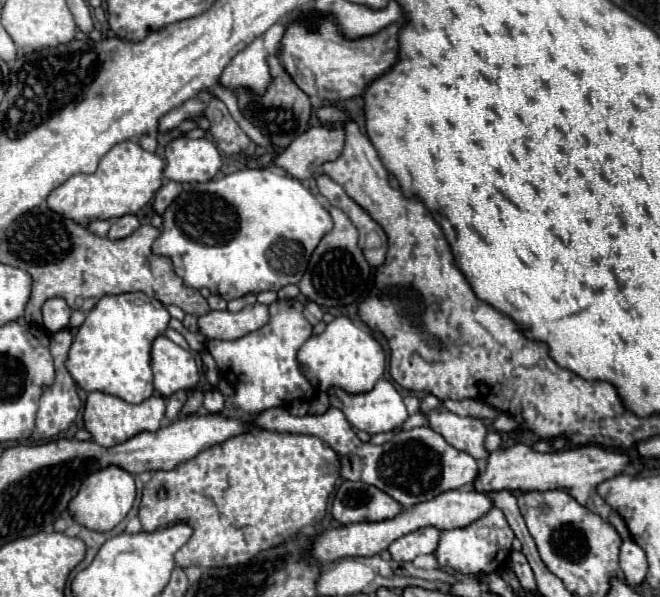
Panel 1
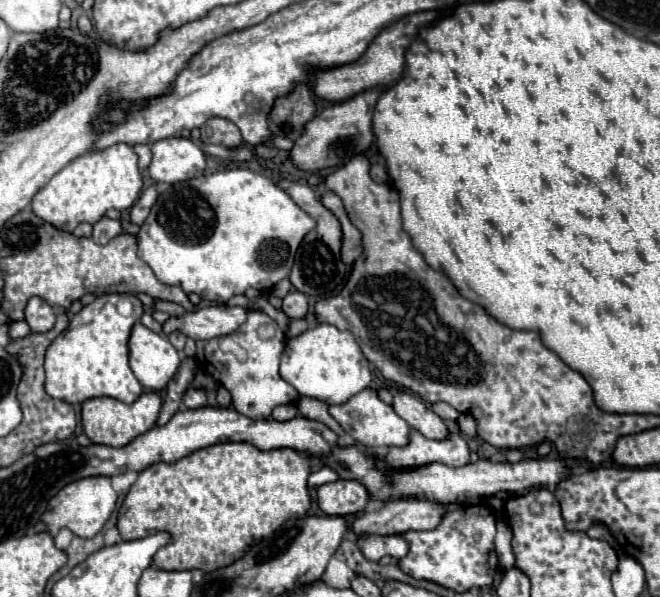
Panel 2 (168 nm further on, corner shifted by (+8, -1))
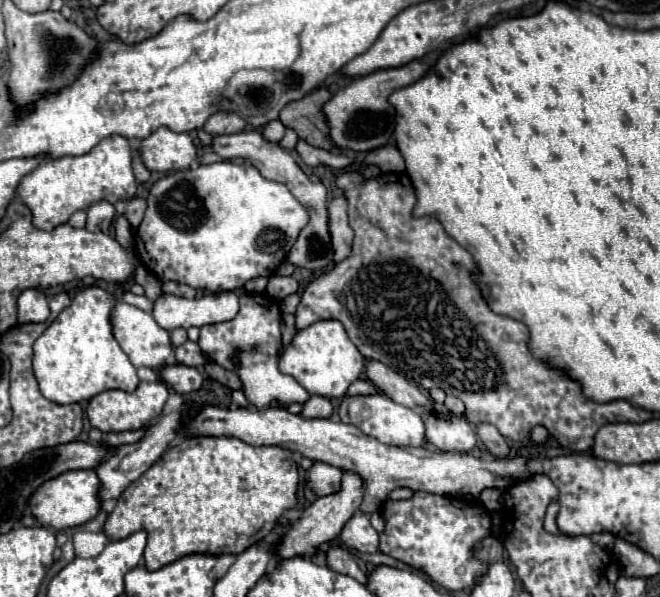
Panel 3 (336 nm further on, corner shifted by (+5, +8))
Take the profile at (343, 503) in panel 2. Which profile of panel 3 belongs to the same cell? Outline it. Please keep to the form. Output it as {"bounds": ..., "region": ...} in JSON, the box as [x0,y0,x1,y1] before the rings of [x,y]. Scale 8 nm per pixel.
{"bounds":[309,461,343,497],"region":[[[317,461],[309,469],[309,487],[315,491],[317,497],[325,497],[341,489],[341,477],[343,477],[341,469]]]}

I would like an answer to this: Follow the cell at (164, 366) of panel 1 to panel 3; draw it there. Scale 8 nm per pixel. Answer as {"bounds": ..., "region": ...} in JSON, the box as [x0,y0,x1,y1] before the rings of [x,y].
{"bounds":[111,301,173,371],"region":[[[119,301],[115,305],[115,309],[113,309],[111,321],[113,321],[113,329],[115,329],[117,343],[127,353],[129,361],[135,367],[149,367],[153,371],[161,371],[167,365],[167,359],[169,359],[169,355],[173,351],[171,333],[165,331],[163,327],[159,327],[151,313],[145,313],[145,311],[137,309],[137,307],[133,307],[133,305],[127,305],[127,303]]]}

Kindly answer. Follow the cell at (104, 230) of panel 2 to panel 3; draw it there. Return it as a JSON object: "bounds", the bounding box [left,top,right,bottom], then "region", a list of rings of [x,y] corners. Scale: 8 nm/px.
{"bounds":[87,201,115,233],"region":[[[99,201],[95,205],[91,205],[91,209],[87,209],[87,231],[103,231],[107,233],[109,227],[115,221],[115,207],[107,201]]]}

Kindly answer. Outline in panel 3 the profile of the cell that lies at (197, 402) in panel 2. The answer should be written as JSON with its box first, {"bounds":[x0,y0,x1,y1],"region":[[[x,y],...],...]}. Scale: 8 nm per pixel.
{"bounds":[161,365,203,395],"region":[[[167,365],[167,369],[163,369],[161,377],[181,395],[195,393],[203,385],[203,375],[197,369],[183,367],[183,365]]]}

